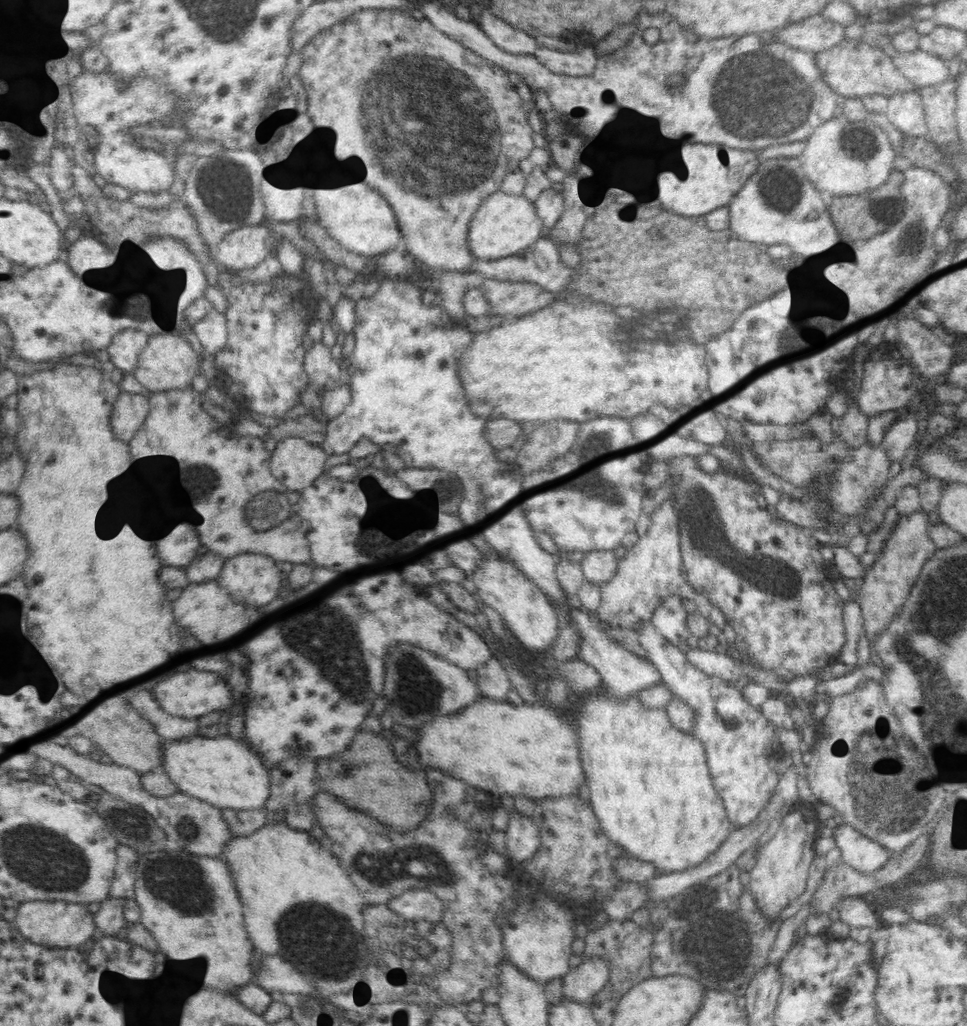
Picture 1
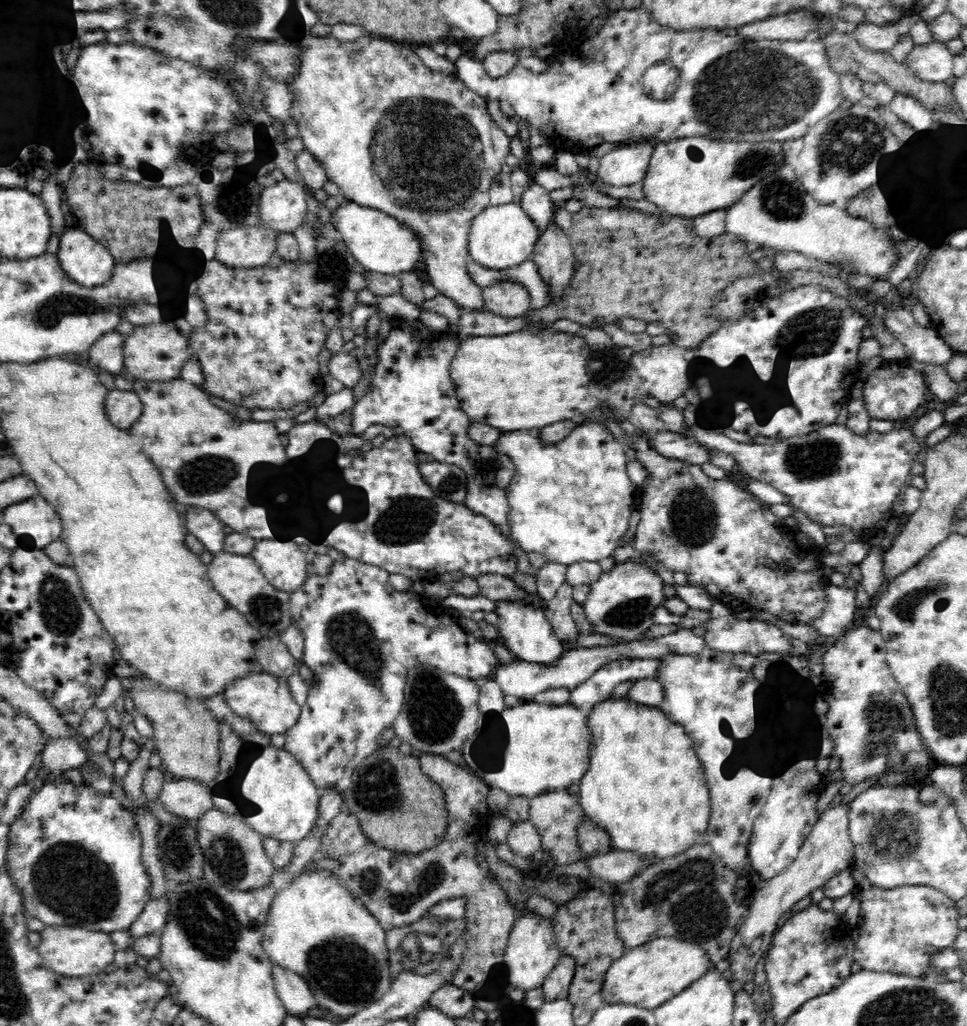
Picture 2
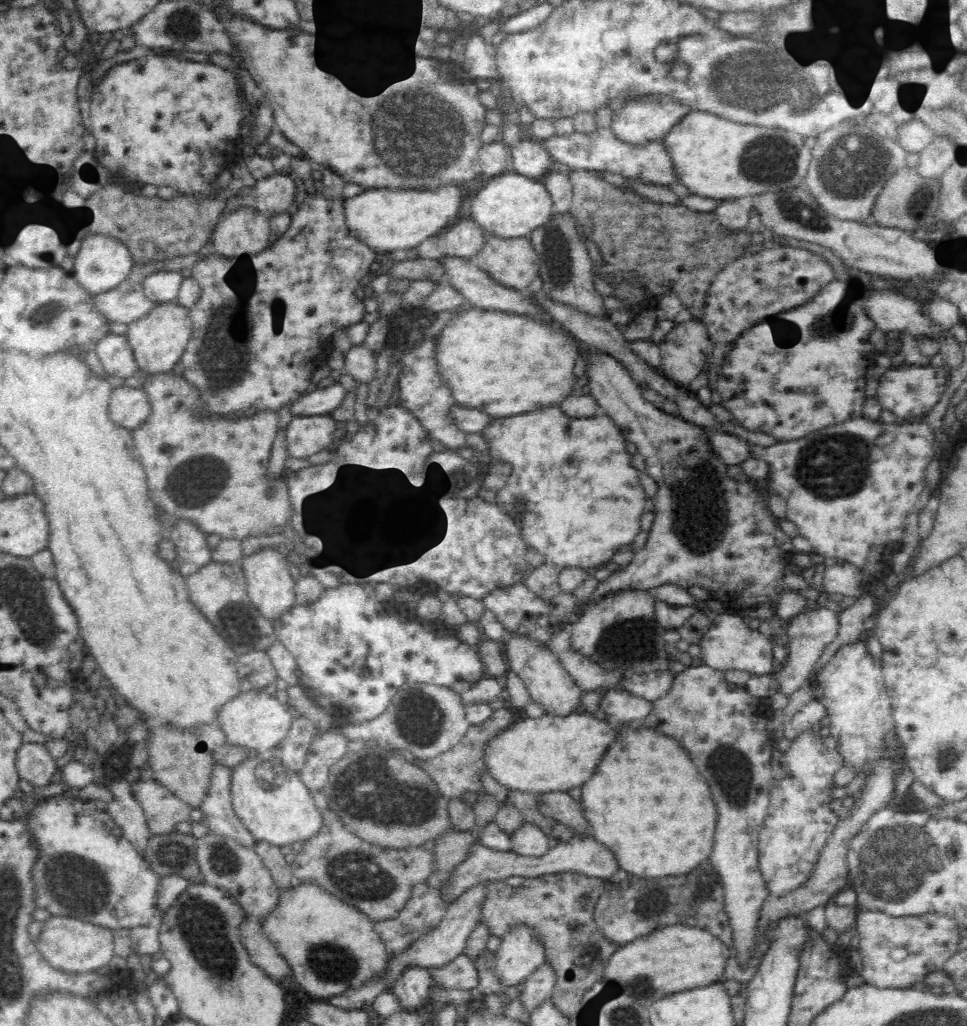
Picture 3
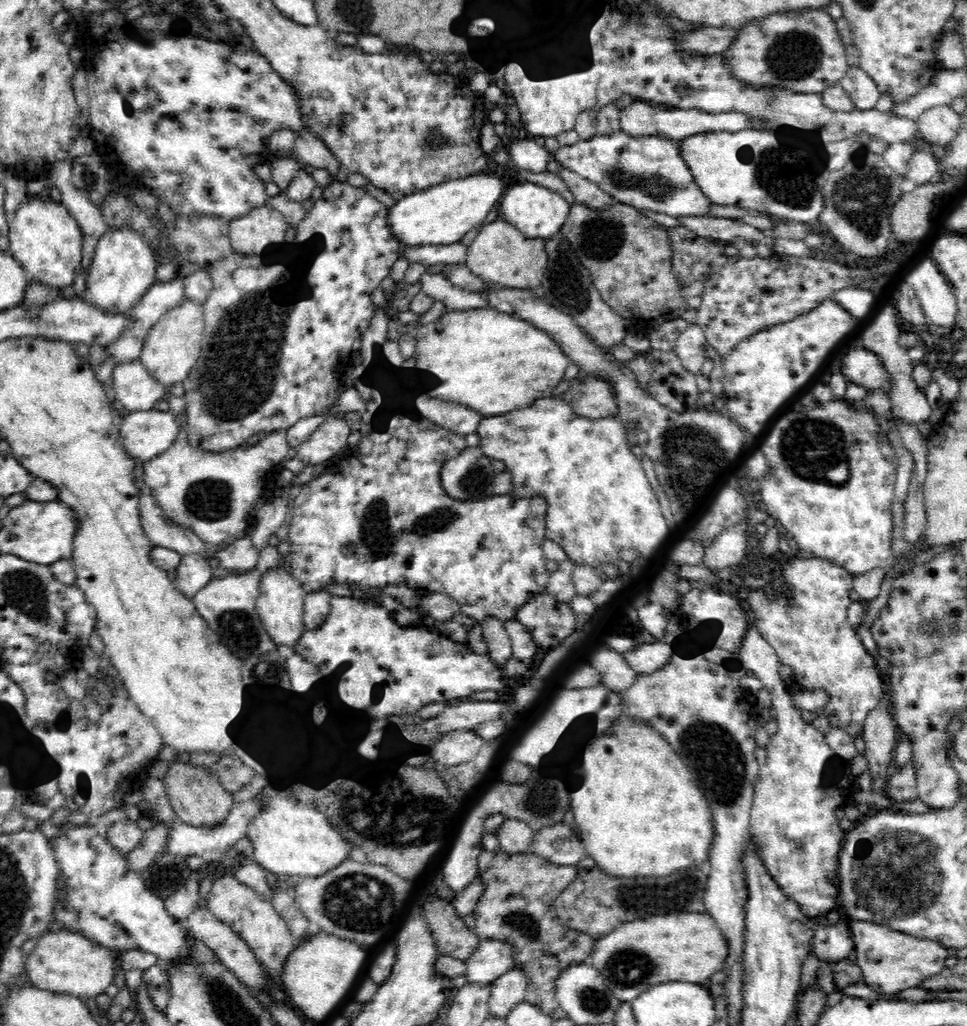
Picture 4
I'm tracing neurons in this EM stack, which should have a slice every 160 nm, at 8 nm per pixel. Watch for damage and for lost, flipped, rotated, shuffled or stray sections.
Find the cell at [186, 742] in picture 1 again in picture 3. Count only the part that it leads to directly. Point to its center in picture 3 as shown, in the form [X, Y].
[270, 800]

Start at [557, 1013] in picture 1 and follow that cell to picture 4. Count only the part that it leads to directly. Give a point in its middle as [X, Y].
[528, 1025]

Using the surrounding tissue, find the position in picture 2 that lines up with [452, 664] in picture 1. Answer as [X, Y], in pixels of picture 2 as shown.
[463, 683]

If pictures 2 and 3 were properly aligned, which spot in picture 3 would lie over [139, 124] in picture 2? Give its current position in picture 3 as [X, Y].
[149, 140]

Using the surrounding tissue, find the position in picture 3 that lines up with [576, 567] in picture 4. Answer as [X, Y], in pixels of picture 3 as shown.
[553, 560]

